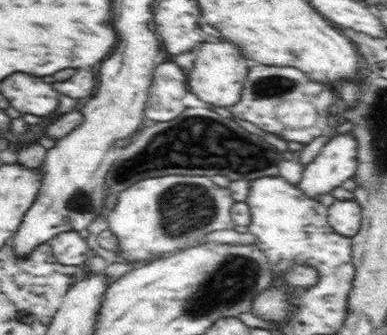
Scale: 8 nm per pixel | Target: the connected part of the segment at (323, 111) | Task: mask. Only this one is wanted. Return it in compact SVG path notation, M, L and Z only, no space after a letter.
M252 63L243 84L242 96L236 105L230 106L230 112L236 118L252 122L264 132L305 145L324 134L330 115L328 110L335 103L335 97L334 92L328 90L328 85L312 81L296 67Z

